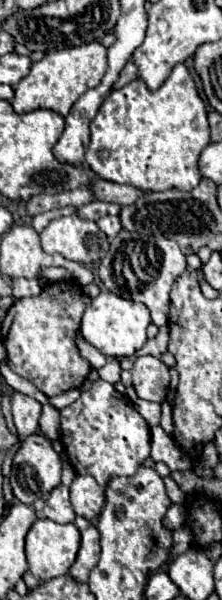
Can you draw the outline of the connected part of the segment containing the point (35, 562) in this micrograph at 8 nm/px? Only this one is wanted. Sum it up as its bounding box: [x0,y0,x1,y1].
[26,518,80,580]

